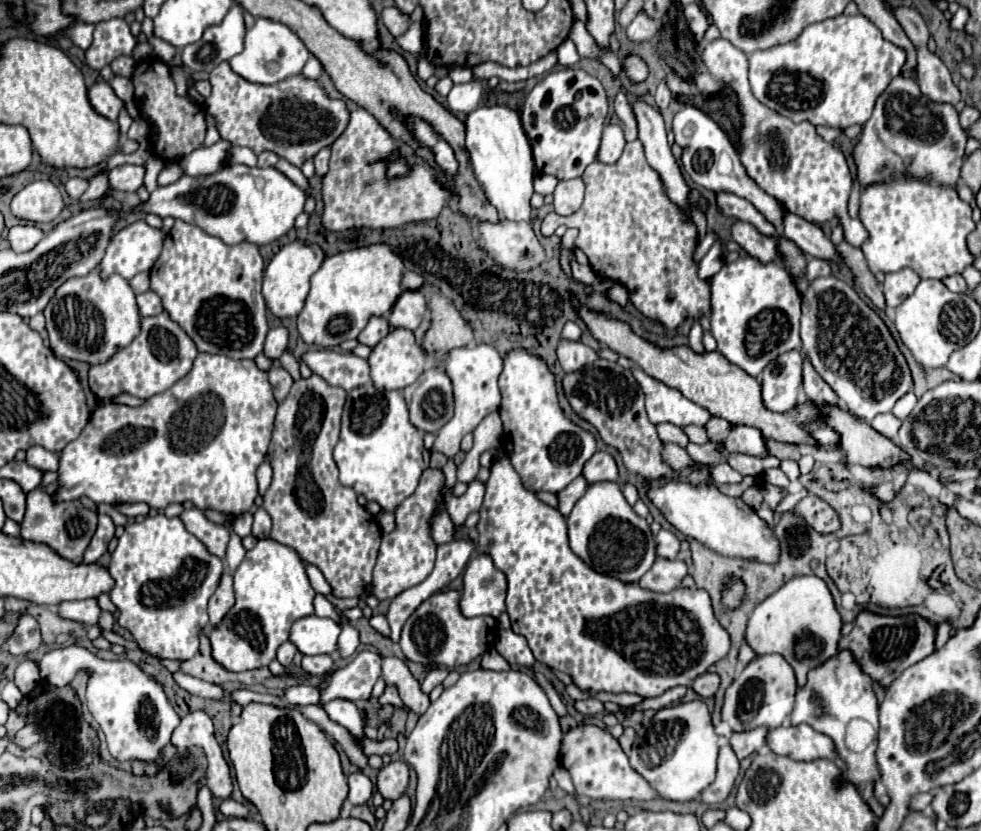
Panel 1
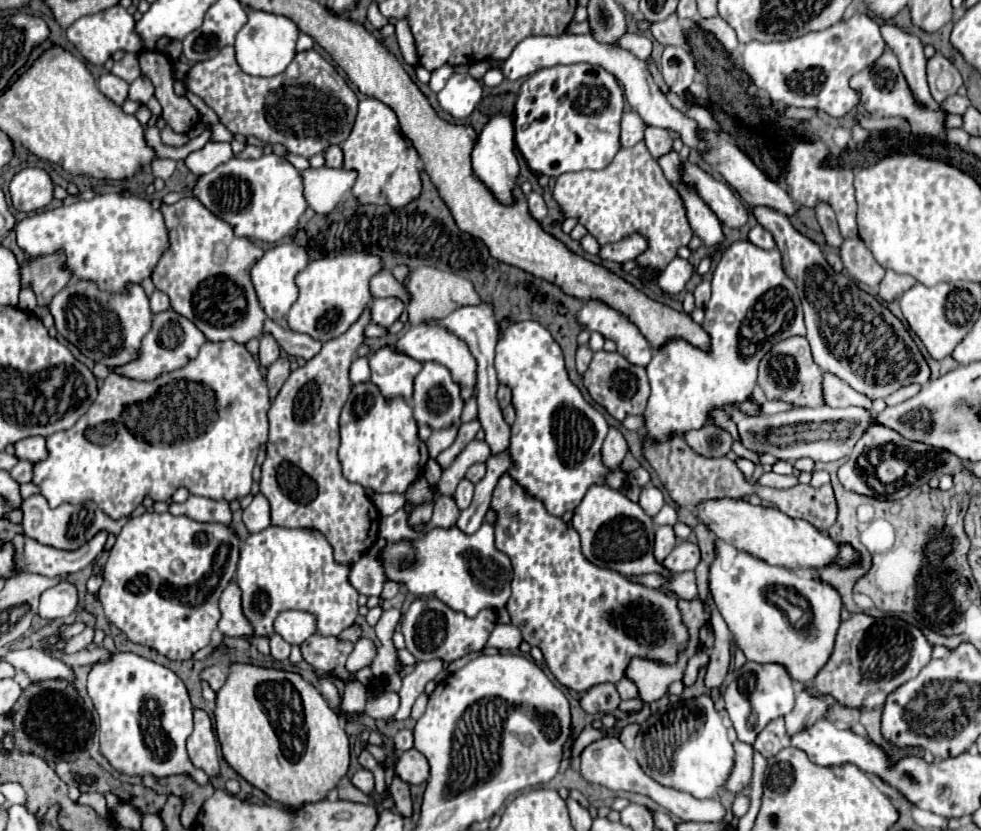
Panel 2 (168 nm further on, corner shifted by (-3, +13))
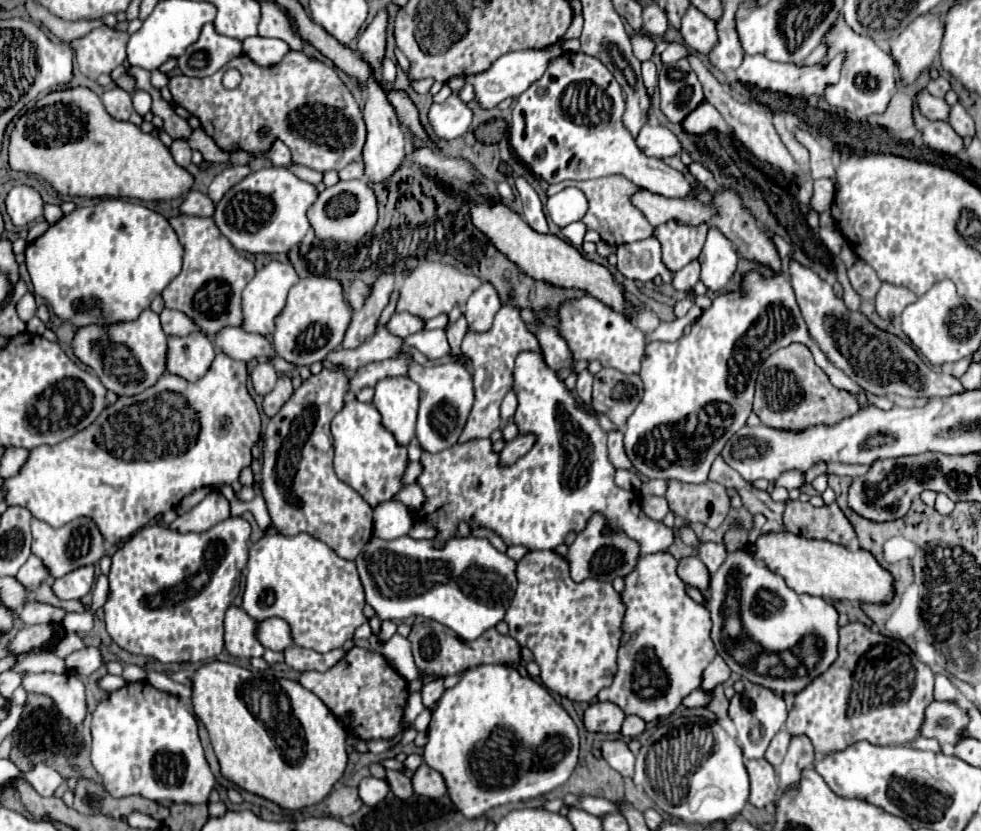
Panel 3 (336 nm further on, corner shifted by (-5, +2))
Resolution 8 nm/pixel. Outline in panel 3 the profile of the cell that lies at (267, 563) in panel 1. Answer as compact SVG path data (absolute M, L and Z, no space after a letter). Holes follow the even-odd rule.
M271 534L263 536L259 542L251 546L247 564L247 586L243 594L243 610L253 620L265 620L271 616L285 618L295 634L293 638L297 638L297 646L311 648L315 652L329 652L333 648L341 648L345 640L353 638L355 628L367 622L367 618L363 616L363 606L365 606L365 594L355 562L339 558L335 550L331 550L325 542L315 540L309 534L297 534L297 536Z

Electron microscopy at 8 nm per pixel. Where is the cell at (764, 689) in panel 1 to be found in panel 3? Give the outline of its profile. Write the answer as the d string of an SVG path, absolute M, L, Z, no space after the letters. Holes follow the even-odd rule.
M749 684L745 688L745 692L735 694L735 698L731 700L729 716L735 722L739 740L743 744L745 758L763 758L771 738L781 730L781 726L787 720L787 706L785 706L783 698L773 694L771 690L767 690L763 686L757 686L757 684Z

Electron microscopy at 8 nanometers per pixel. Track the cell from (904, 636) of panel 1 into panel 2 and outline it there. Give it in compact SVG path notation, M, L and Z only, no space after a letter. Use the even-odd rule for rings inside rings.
M855 613L841 623L833 655L817 673L815 687L823 693L833 693L841 705L873 709L881 707L891 691L913 679L929 661L931 645L919 627L893 615L875 619L865 613Z

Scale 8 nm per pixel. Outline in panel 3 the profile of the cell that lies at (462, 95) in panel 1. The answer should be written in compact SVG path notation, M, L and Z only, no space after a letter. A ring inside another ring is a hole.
M451 94L443 104L431 104L429 108L431 128L441 140L463 136L469 130L471 118L473 112L457 98L457 94Z

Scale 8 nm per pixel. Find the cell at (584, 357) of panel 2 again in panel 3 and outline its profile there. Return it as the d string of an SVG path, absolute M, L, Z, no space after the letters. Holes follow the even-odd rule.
M583 370L577 378L577 396L583 400L583 404L591 404L591 386L593 386L593 376L589 370Z

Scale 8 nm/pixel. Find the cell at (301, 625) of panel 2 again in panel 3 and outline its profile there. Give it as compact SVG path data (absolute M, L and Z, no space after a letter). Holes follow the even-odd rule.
M265 618L263 622L257 622L255 636L259 642L269 650L285 650L293 646L289 624L281 618Z

